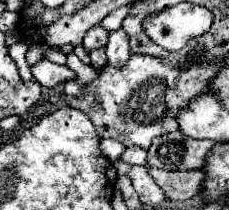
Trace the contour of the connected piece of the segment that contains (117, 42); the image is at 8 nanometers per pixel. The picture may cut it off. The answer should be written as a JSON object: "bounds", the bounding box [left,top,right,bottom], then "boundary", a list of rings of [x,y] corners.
{"bounds":[106,28,130,66],"boundary":[[[122,28],[116,30],[116,32],[110,32],[106,54],[108,54],[108,62],[112,66],[124,66],[128,62],[130,46],[128,46],[128,36]]]}

